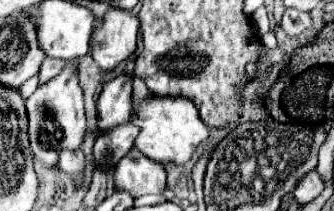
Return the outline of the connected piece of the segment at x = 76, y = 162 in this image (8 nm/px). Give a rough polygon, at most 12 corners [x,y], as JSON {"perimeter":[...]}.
{"perimeter":[[60,150],[58,168],[72,178],[84,172],[82,150]]}

